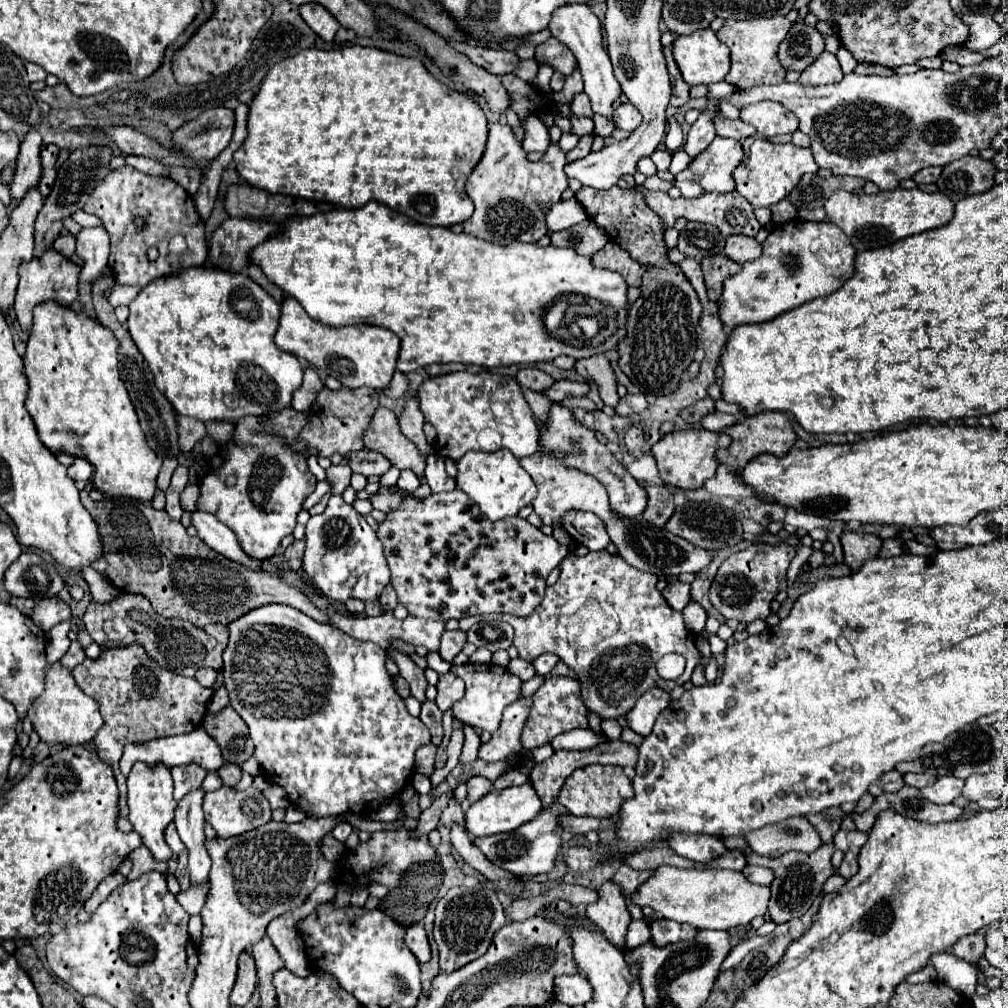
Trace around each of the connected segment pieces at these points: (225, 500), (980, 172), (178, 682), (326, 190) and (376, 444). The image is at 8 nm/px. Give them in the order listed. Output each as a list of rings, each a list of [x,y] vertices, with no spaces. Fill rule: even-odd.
[[[292,407],[270,413],[266,421],[260,417],[238,419],[236,431],[222,451],[222,469],[210,469],[200,481],[196,509],[212,513],[230,527],[250,557],[270,559],[276,553],[280,541],[294,531],[302,501],[316,487],[316,477],[306,463],[308,457],[292,449],[306,423],[310,423],[310,415]]]
[[[966,155],[946,165],[936,185],[940,193],[948,195],[952,201],[960,201],[994,187],[994,175],[996,165],[992,161]]]
[[[140,643],[106,649],[98,659],[84,659],[72,675],[78,687],[100,703],[104,725],[94,735],[92,745],[96,747],[98,757],[114,771],[120,791],[120,817],[128,819],[126,777],[118,769],[124,745],[130,741],[150,741],[198,729],[206,715],[208,701],[212,699],[212,689],[204,689],[196,679],[180,677],[164,667],[158,667]]]
[[[360,45],[332,49],[332,51],[304,49],[298,55],[276,63],[268,71],[254,101],[250,103],[248,137],[242,143],[242,147],[234,153],[234,163],[236,163],[236,171],[248,185],[264,189],[268,193],[324,201],[324,203],[332,203],[332,205],[348,207],[348,209],[358,209],[358,207],[364,207],[368,201],[378,201],[414,219],[416,223],[450,227],[456,223],[464,223],[474,213],[474,205],[470,203],[470,197],[466,195],[464,185],[466,185],[466,179],[470,177],[470,171],[474,171],[474,167],[478,165],[478,159],[482,159],[482,151],[486,149],[486,139],[488,139],[486,123],[488,121],[484,117],[484,111],[474,99],[470,99],[468,95],[456,89],[442,85],[434,75],[428,73],[428,69],[418,59],[408,59],[408,57],[400,57],[388,51],[380,51],[374,47],[360,47]]]
[[[378,407],[374,413],[374,419],[370,423],[370,429],[364,433],[364,445],[370,451],[378,451],[384,455],[392,467],[400,471],[414,471],[418,479],[424,477],[424,467],[426,467],[426,457],[410,443],[398,425],[398,417],[386,409]]]

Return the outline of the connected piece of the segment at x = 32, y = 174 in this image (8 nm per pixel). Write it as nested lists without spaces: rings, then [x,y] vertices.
[[[30,129],[20,143],[20,155],[16,159],[14,179],[10,183],[10,193],[14,199],[22,199],[24,193],[40,181],[42,165],[40,165],[40,145],[42,137],[36,129]]]

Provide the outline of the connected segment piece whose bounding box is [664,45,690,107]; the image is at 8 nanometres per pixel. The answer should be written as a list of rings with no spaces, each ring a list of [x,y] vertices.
[[[666,45],[664,47],[664,57],[666,57],[666,65],[668,65],[668,73],[670,73],[670,83],[672,83],[672,97],[670,97],[670,105],[674,107],[682,107],[688,103],[688,91],[690,87],[686,87],[680,71],[678,71],[678,65],[672,57],[672,45]]]

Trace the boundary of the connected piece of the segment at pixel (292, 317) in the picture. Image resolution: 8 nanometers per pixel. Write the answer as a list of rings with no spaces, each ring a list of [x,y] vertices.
[[[284,297],[280,307],[278,331],[274,337],[282,351],[288,351],[300,359],[306,359],[316,369],[342,381],[346,387],[356,389],[368,385],[372,389],[388,387],[398,359],[398,337],[386,327],[354,325],[354,327],[330,327],[310,319],[296,299]]]

